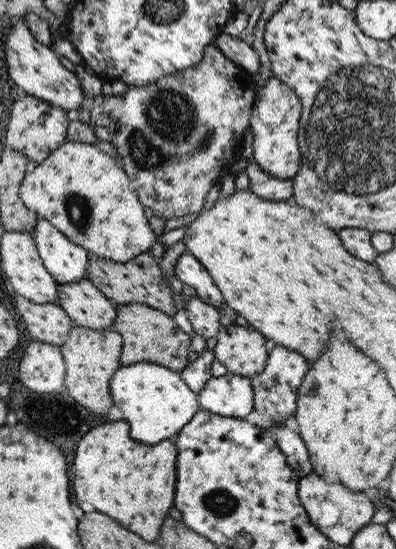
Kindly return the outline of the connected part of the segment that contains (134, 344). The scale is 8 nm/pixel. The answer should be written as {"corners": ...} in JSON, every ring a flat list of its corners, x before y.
{"corners":[[141,303,114,305,115,318,111,329,119,333,122,338,119,357,121,365,149,361,178,373,185,368,188,363,187,353,190,349,190,340,189,336,175,325,172,316]]}

